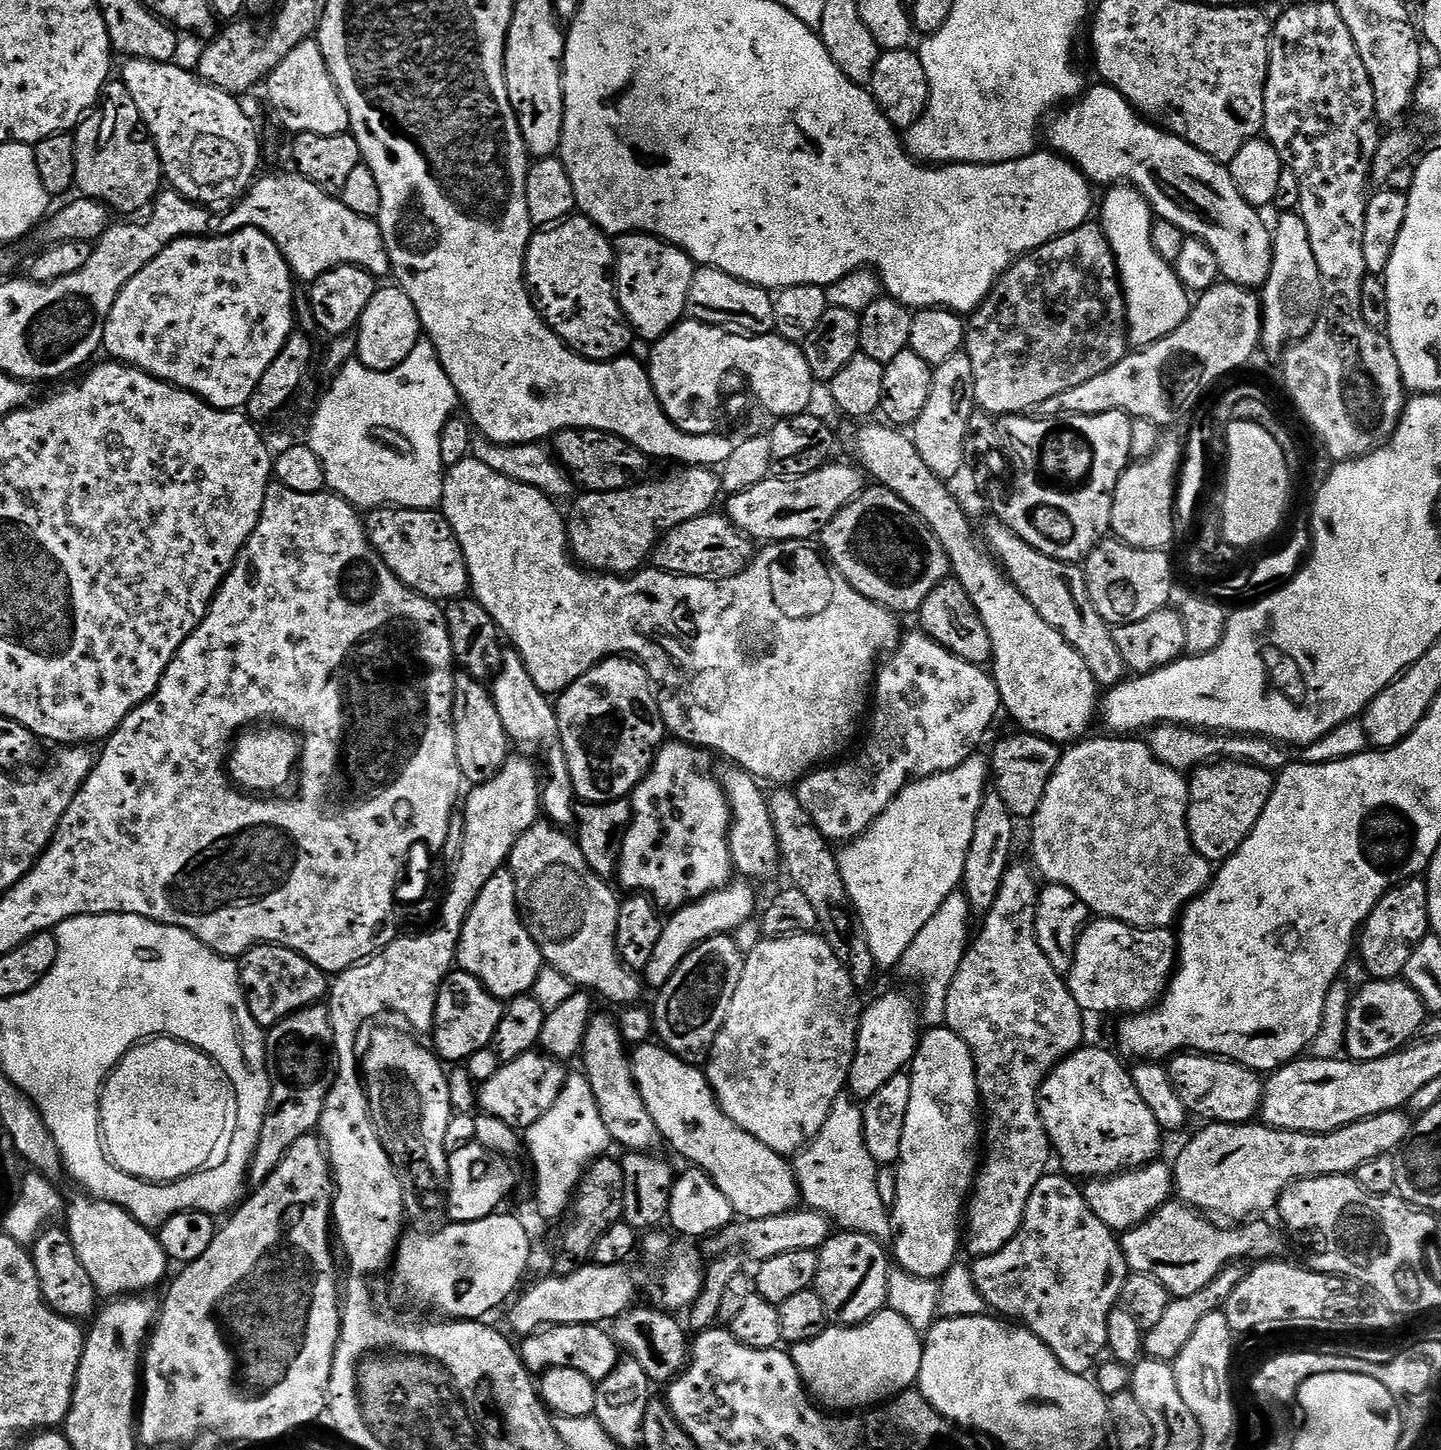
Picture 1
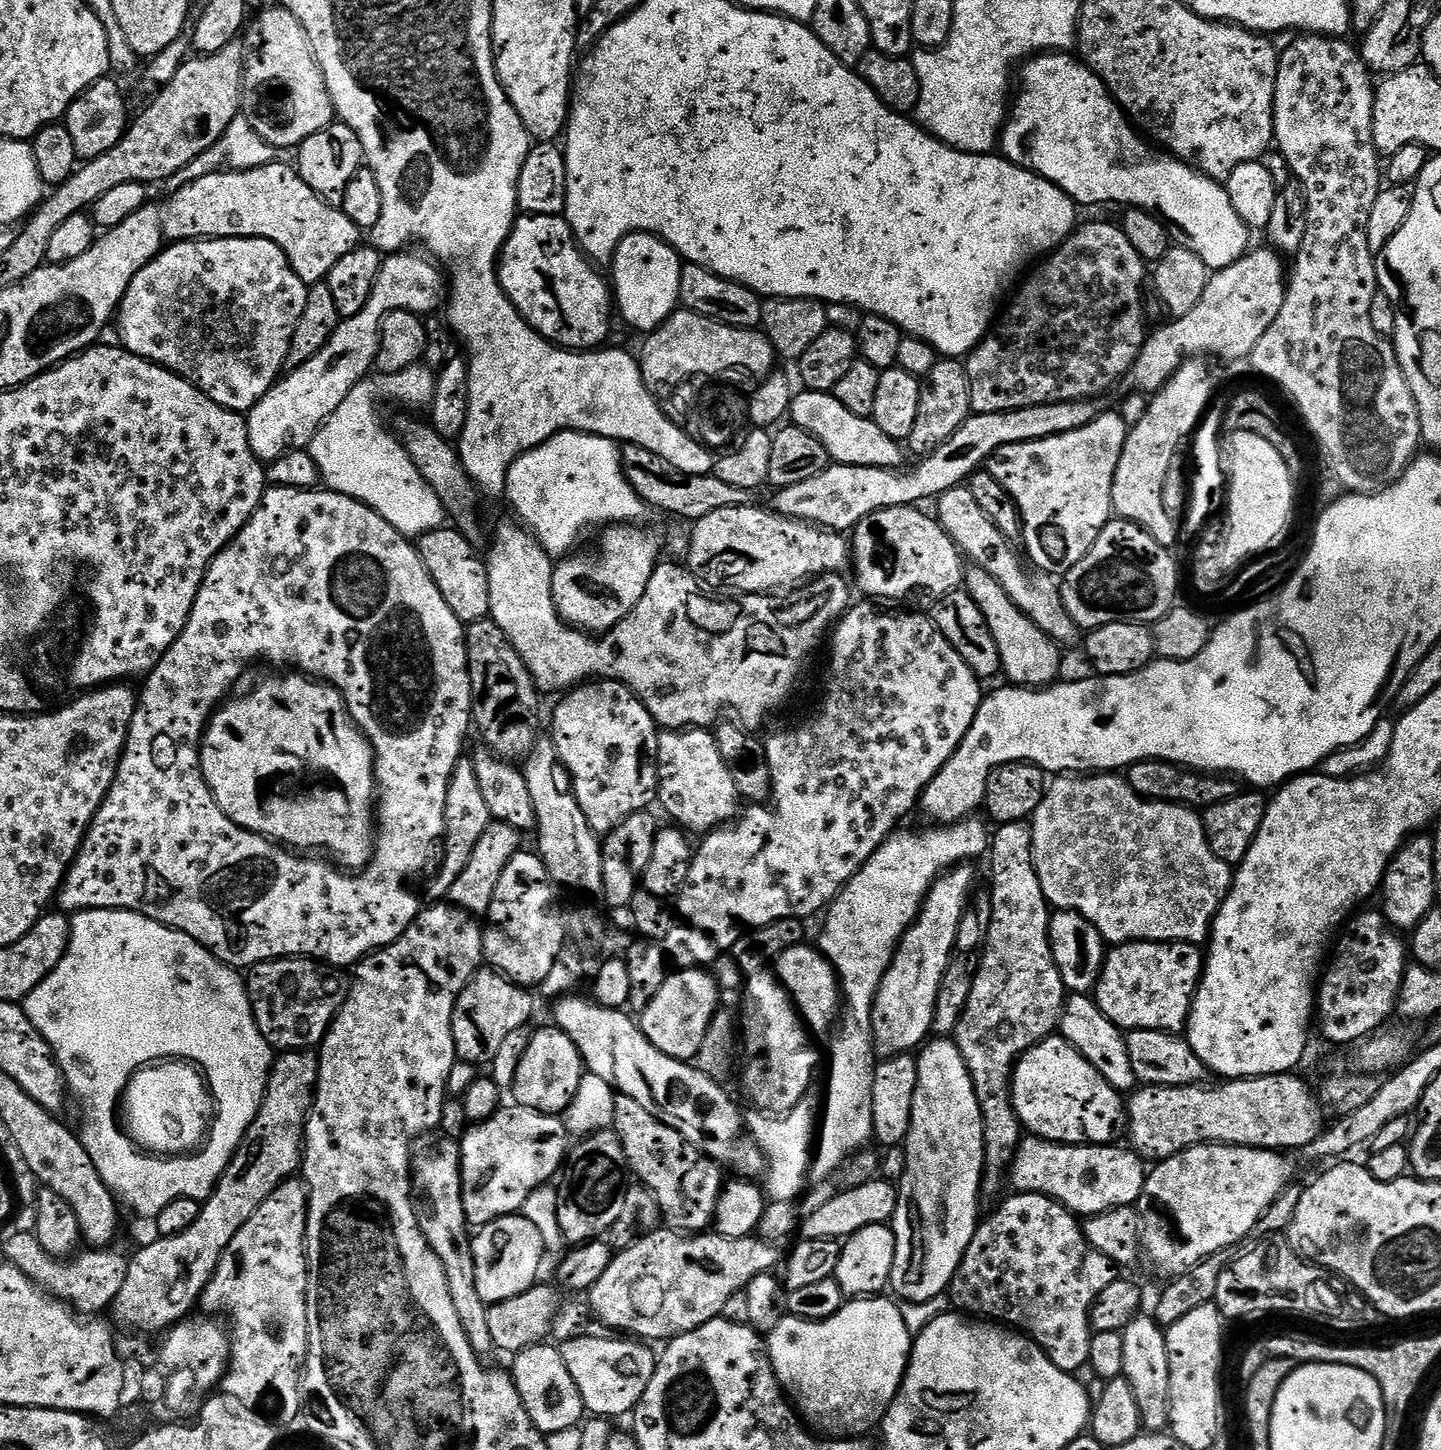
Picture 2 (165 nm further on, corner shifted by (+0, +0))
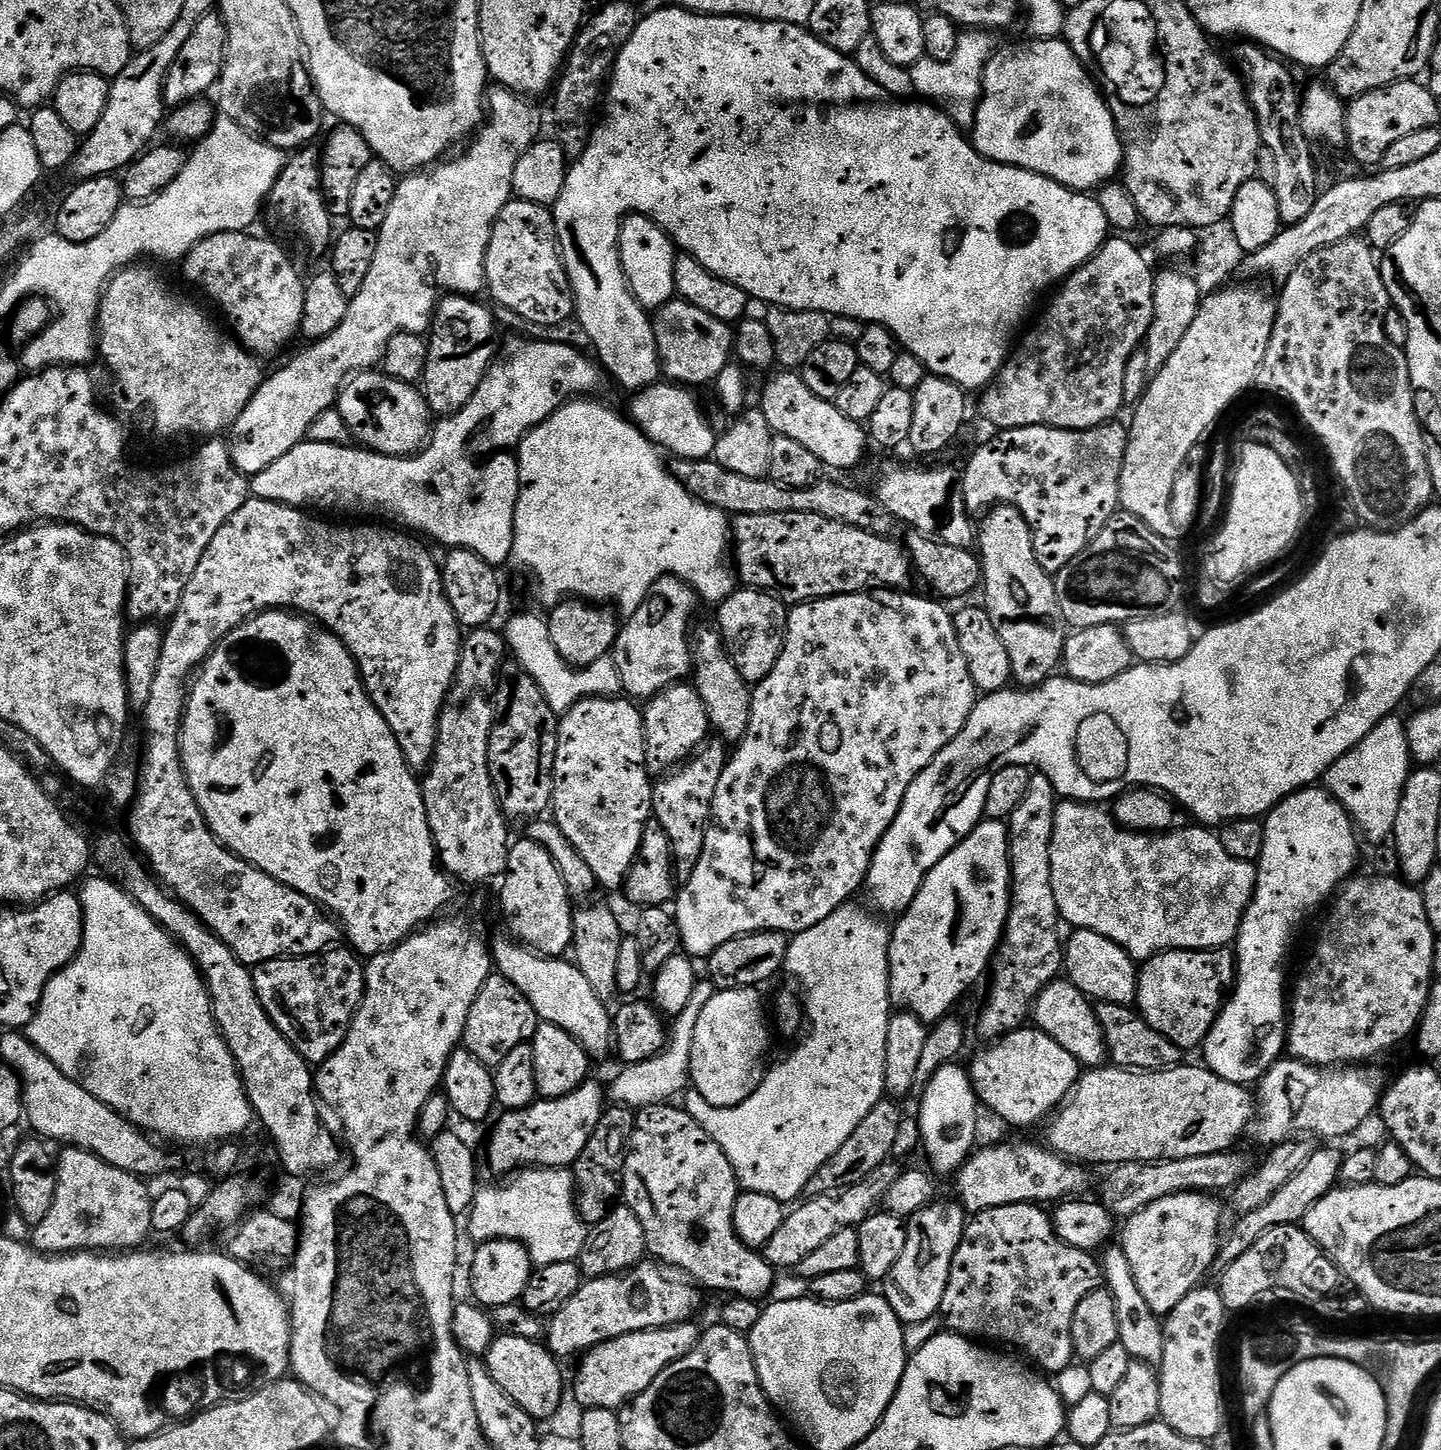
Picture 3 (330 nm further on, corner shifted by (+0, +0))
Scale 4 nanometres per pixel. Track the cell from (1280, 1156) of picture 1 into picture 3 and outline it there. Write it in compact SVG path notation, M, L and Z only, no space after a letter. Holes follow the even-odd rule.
M1179 1192L1178 1194L1170 1194L1166 1198L1158 1198L1158 1202L1154 1202L1150 1206L1146 1206L1142 1211L1135 1212L1133 1216L1127 1217L1125 1226L1122 1228L1122 1236L1124 1232L1124 1241L1122 1241L1122 1247L1126 1258L1130 1258L1130 1266L1132 1267L1132 1273L1134 1278L1138 1282L1138 1290L1142 1290L1142 1298L1146 1298L1146 1303L1150 1305L1150 1310L1154 1310L1156 1315L1163 1318L1168 1313L1174 1310L1174 1306L1178 1306L1178 1302L1182 1302L1182 1298L1186 1298L1186 1294L1193 1292L1196 1287L1201 1283L1200 1280L1208 1272L1208 1267L1213 1267L1216 1264L1216 1254L1222 1244L1222 1235L1220 1236L1220 1204L1215 1195L1205 1194L1203 1192Z

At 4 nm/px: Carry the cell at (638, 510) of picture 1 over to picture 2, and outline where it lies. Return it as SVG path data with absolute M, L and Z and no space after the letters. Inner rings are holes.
M625 522L622 524L614 524L614 525L605 527L603 529L603 531L601 531L604 533L602 533L600 536L600 553L598 553L597 556L576 556L577 554L569 554L569 555L563 557L563 558L557 559L555 561L555 564L554 564L554 567L552 570L552 601L554 602L554 606L558 610L558 614L561 616L561 618L564 619L564 621L566 621L567 624L569 624L569 626L574 627L574 628L579 628L589 634L603 634L603 633L609 632L610 629L612 629L614 626L616 626L618 624L618 622L622 622L622 618L626 618L626 614L630 614L630 610L634 610L634 606L638 606L638 602L642 602L642 594L646 594L646 586L650 582L650 578L654 574L654 570L656 569L657 564L661 563L662 556L660 556L660 540L659 540L659 538L656 537L655 534L652 533L650 529L640 528L640 527L644 527L644 526L637 526L635 523L632 523L632 522Z

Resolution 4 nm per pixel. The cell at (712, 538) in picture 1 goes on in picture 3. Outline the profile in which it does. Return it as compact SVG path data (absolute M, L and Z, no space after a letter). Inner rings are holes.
M746 514L735 517L730 524L730 544L734 552L736 548L734 572L739 583L752 590L763 590L788 606L827 596L849 596L868 589L906 587L912 576L914 580L914 565L907 547L899 548L894 541L822 514Z

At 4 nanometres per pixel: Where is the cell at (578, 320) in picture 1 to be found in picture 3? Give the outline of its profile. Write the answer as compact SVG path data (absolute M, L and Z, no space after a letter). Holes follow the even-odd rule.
M519 198L508 201L501 210L492 227L490 246L486 250L486 288L504 308L509 308L516 316L529 320L532 324L541 324L544 328L552 328L555 324L564 324L576 314L576 295L568 281L564 269L564 259L560 257L560 245L556 242L556 219L552 216L552 208L526 202Z

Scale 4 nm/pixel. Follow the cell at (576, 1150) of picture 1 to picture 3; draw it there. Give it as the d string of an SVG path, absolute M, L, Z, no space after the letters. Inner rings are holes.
M707 978L697 979L694 994L690 994L690 1002L686 1002L686 1010L682 1010L674 1018L673 1024L676 1025L673 1028L671 1025L670 1043L664 1051L641 1064L630 1064L621 1067L622 1070L613 1078L612 1085L607 1085L606 1096L613 1105L639 1110L651 1104L667 1104L675 1101L677 1099L675 1096L678 1095L677 1097L679 1097L689 1087L690 1077L688 1071L690 1070L690 1050L694 1046L694 1026L698 1026L698 1014L702 1014L702 1006L706 1006L706 1002L710 1002L710 998L714 998L716 992L717 988L714 987L711 980Z

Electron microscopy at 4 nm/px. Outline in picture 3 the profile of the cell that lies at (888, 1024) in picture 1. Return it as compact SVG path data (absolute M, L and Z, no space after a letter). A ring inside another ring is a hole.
M981 819L975 830L968 836L964 837L964 841L958 846L954 846L954 850L950 850L942 858L942 862L938 862L938 866L934 866L934 870L930 870L930 874L922 882L922 886L916 891L914 902L910 902L910 906L899 917L900 920L891 929L892 941L888 947L888 989L892 995L893 1005L897 1009L905 1012L912 1012L924 1024L929 1026L939 1022L943 1016L949 1015L953 1011L952 1008L964 995L968 992L968 987L979 978L980 975L989 971L990 965L993 963L996 949L1000 947L1000 941L1004 935L1004 927L1008 921L1008 911L1012 905L1012 859L1010 858L1010 846L1008 845L1008 826L1003 820Z

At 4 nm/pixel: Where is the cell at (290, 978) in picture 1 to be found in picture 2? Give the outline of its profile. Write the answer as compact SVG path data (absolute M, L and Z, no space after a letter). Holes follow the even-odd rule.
M283 956L280 960L267 960L256 964L247 969L246 983L258 1030L262 1038L266 1038L266 1042L280 1052L303 1052L319 1046L338 1010L344 1005L350 987L349 977L343 971L333 968L331 964L303 956Z

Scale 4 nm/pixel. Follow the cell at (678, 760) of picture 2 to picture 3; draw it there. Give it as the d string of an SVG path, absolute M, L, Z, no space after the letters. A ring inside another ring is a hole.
M688 682L671 684L668 688L663 688L657 696L647 697L643 705L642 715L644 718L644 749L646 750L646 767L653 777L660 778L669 770L675 769L684 763L697 748L701 747L709 739L710 725L706 706L702 706L702 698L698 690Z

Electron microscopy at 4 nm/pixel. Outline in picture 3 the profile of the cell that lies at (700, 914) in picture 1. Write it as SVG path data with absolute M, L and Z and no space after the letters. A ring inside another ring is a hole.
M867 591L855 592L849 596L827 596L821 600L807 600L805 604L797 604L789 611L788 627L784 630L784 645L780 651L778 662L774 666L774 670L770 670L768 677L752 688L750 726L739 744L735 745L734 751L729 755L728 763L724 765L724 769L722 770L722 778L718 778L718 790L714 790L714 802L712 803L712 823L706 834L706 846L702 850L702 858L694 866L691 874L683 881L682 887L679 889L678 895L674 900L674 905L676 904L674 915L678 922L678 930L680 931L680 943L683 951L689 957L710 957L714 954L714 950L718 950L718 946L726 946L726 942L730 942L739 936L744 936L748 932L763 932L767 930L769 932L782 932L785 934L793 934L792 932L802 934L806 930L810 930L810 926L818 926L818 922L822 922L822 918L830 918L830 914L834 914L834 910L838 910L841 904L849 903L855 897L852 895L859 888L863 889L865 887L868 878L868 868L872 865L872 856L880 844L880 839L884 837L886 830L894 822L894 818L906 798L906 790L910 790L914 778L918 778L918 774L922 774L922 770L926 770L926 766L930 766L930 762L934 762L934 758L938 758L940 751L966 726L966 722L976 705L978 693L974 682L970 678L970 670L966 666L966 658L962 658L962 650L958 646L958 634L954 630L954 622L952 621L953 613L951 611L947 612L939 604L939 602L941 603L939 599L936 599L937 601L923 600L920 596L904 596L896 605L892 605L883 604L876 596L879 595L869 594Z

